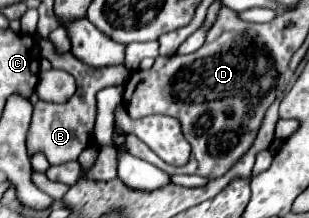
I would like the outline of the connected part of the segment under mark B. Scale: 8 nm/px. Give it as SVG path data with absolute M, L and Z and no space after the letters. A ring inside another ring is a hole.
M47 38L39 42L43 58L47 58L53 68L69 72L77 80L77 90L75 94L61 104L55 102L45 102L39 100L33 108L33 120L27 132L27 154L35 156L37 152L45 154L49 164L65 164L71 160L77 160L79 154L93 144L93 134L95 134L95 118L97 118L97 92L107 86L117 86L125 84L125 68L123 66L113 66L113 68L91 68L85 66L81 60L73 58L71 52L67 54L55 54L53 46Z

